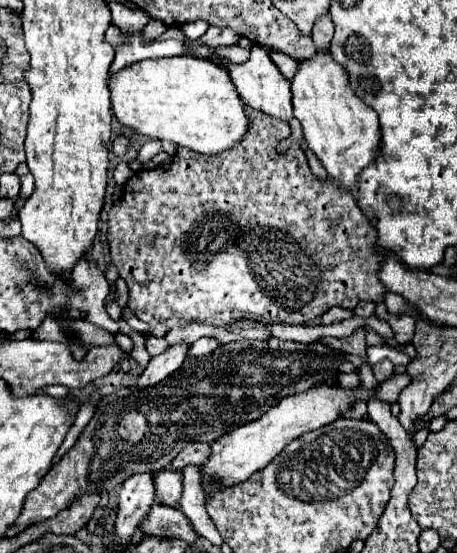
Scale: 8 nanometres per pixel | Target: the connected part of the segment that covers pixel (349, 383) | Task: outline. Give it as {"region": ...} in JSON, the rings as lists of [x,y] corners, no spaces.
{"region":[[[339,372],[339,374],[337,374],[337,384],[343,386],[343,388],[351,388],[351,390],[355,390],[361,382],[359,382],[357,374],[345,374],[345,372]]]}

